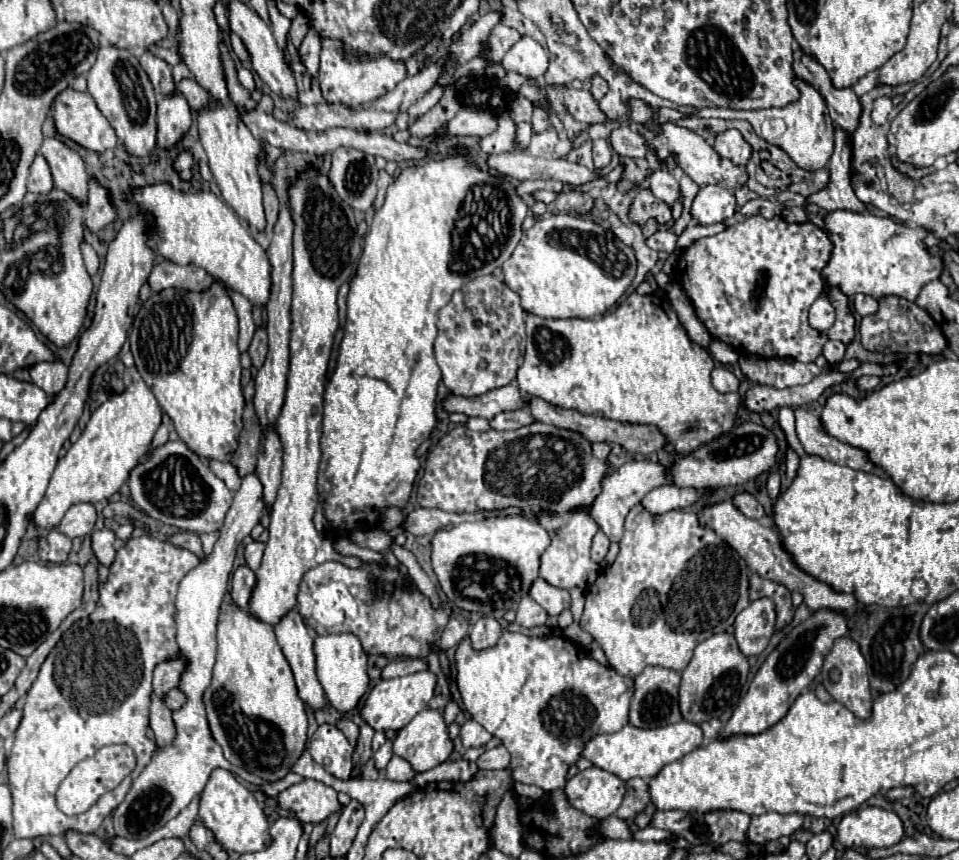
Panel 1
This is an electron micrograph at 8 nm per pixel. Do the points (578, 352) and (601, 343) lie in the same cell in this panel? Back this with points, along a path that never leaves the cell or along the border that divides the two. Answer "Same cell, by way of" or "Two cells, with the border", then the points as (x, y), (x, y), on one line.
Same cell, by way of (593, 344), (603, 350)

